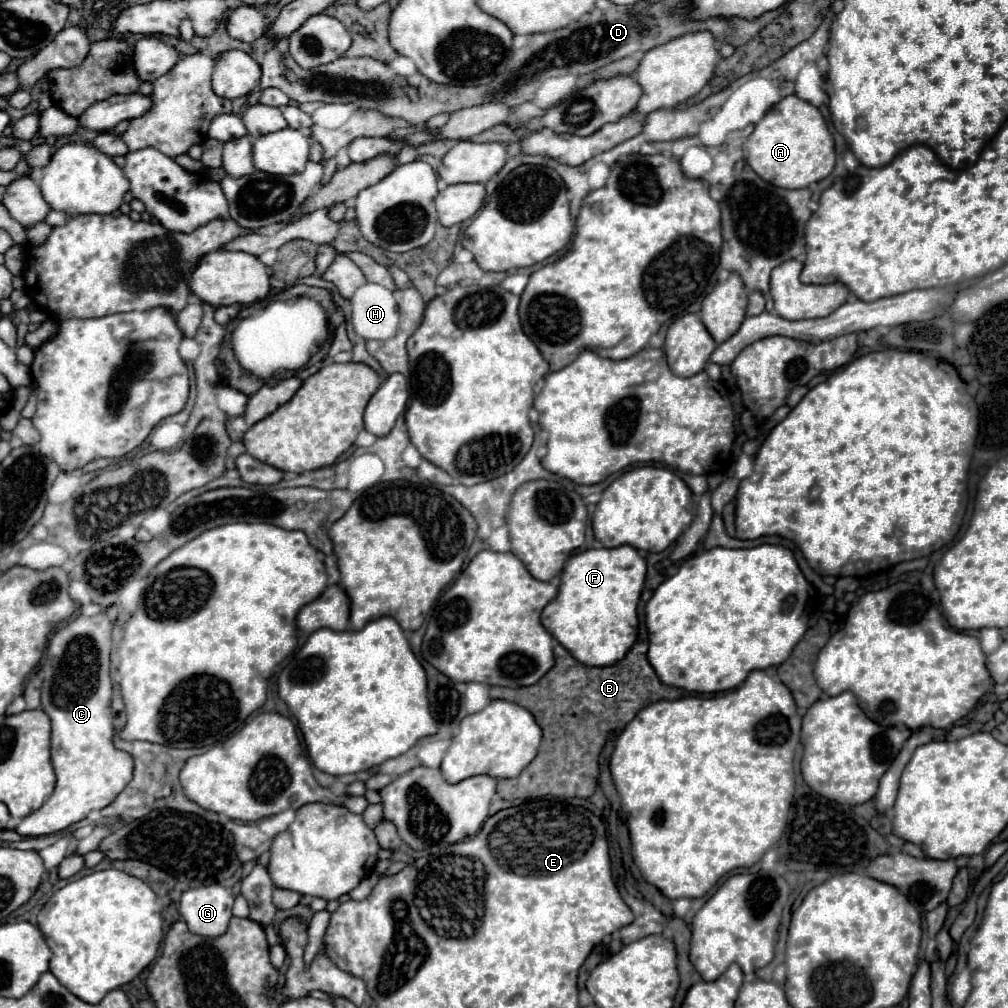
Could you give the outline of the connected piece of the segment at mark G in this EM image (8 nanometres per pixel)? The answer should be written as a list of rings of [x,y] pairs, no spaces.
[[[220,884],[190,888],[180,898],[180,914],[190,932],[200,936],[222,936],[232,918],[234,896]]]

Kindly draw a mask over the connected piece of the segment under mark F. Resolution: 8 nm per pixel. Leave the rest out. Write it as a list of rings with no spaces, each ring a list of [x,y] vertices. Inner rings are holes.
[[[632,546],[574,554],[562,570],[558,596],[542,610],[542,626],[584,666],[612,666],[636,642],[636,606],[646,580],[646,560]]]

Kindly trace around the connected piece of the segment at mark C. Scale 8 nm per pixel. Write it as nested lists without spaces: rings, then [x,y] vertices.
[[[100,612],[100,614],[96,614],[96,616],[78,616],[76,620],[72,620],[72,622],[66,624],[64,628],[60,628],[60,630],[52,636],[52,640],[50,640],[50,644],[48,644],[46,654],[48,654],[50,658],[46,660],[46,668],[44,668],[44,672],[42,672],[42,676],[44,676],[44,684],[42,684],[42,710],[44,710],[44,712],[48,714],[48,718],[52,720],[52,764],[54,764],[58,782],[56,782],[56,788],[54,788],[52,796],[44,802],[44,806],[38,808],[36,812],[28,814],[26,818],[22,818],[20,826],[16,828],[16,832],[22,834],[22,836],[48,836],[48,834],[56,834],[56,832],[60,832],[60,830],[66,830],[68,826],[72,826],[72,824],[84,820],[84,818],[88,816],[90,810],[102,810],[102,808],[106,808],[106,806],[126,788],[126,784],[132,780],[132,772],[134,772],[132,756],[130,756],[128,752],[124,752],[124,750],[118,750],[118,748],[114,746],[114,742],[112,742],[112,738],[114,738],[112,712],[110,712],[112,682],[110,682],[110,674],[108,674],[108,668],[110,668],[110,636],[112,636],[112,622],[110,622],[110,618],[106,616],[106,612]]]

